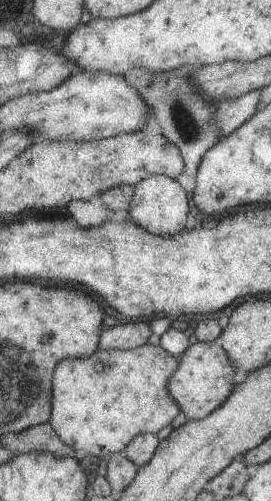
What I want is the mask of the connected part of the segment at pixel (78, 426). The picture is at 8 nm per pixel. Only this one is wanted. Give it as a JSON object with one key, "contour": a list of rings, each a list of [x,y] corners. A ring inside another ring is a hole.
{"contour":[[[149,342],[132,349],[97,349],[89,358],[61,359],[52,374],[51,415],[48,422],[66,447],[82,455],[101,457],[106,453],[122,451],[135,435],[156,434],[180,412],[167,390],[168,378],[178,363],[177,356]]]}

